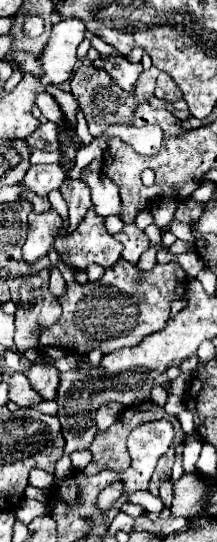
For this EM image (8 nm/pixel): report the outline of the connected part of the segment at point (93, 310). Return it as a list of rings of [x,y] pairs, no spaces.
[[[120,258],[100,280],[82,286],[74,282],[74,270],[68,270],[66,264],[58,264],[58,270],[66,280],[68,292],[58,298],[62,304],[62,316],[40,334],[40,344],[58,346],[78,356],[86,356],[96,348],[100,348],[102,354],[108,354],[124,346],[140,344],[146,336],[166,326],[172,300],[184,298],[186,292],[186,274],[176,262],[164,266],[156,264],[152,270],[140,270]]]

